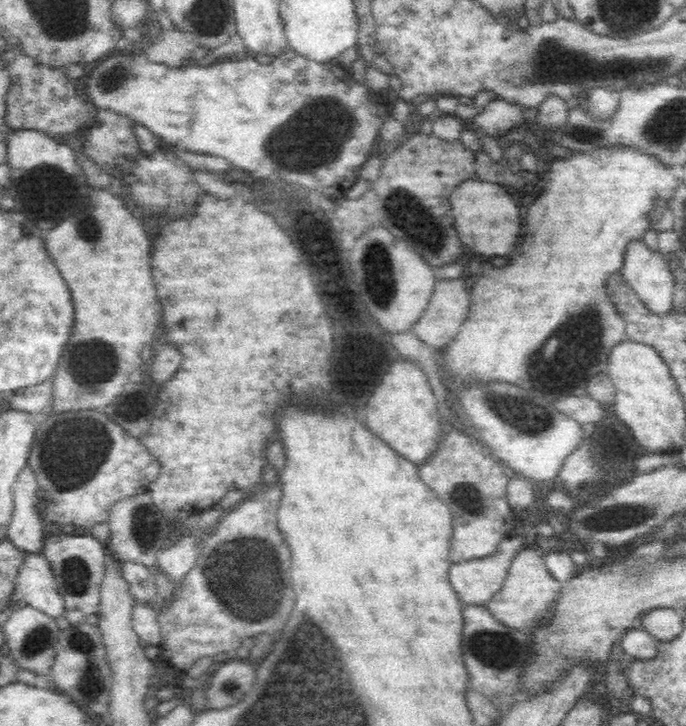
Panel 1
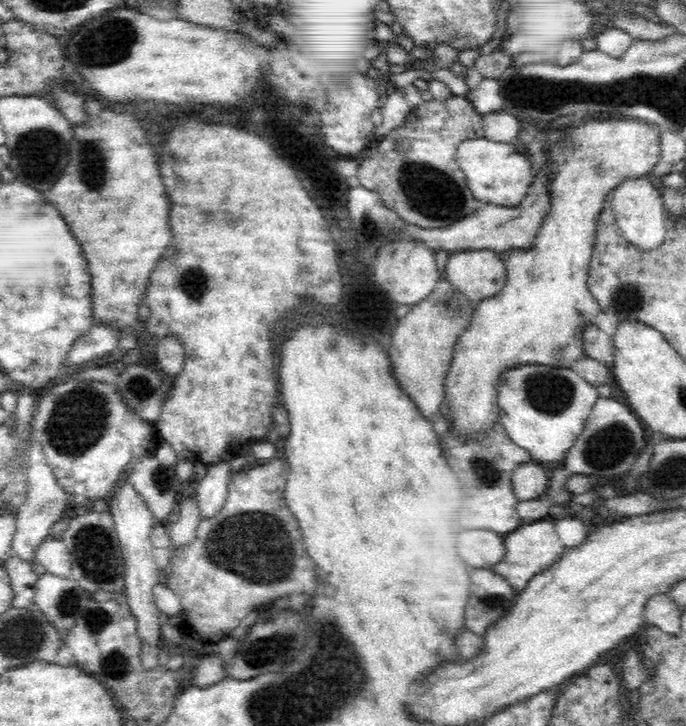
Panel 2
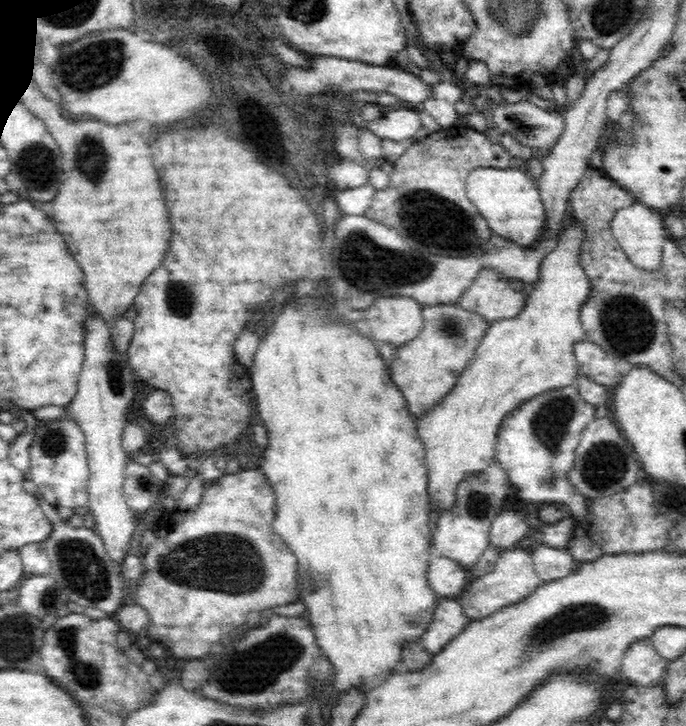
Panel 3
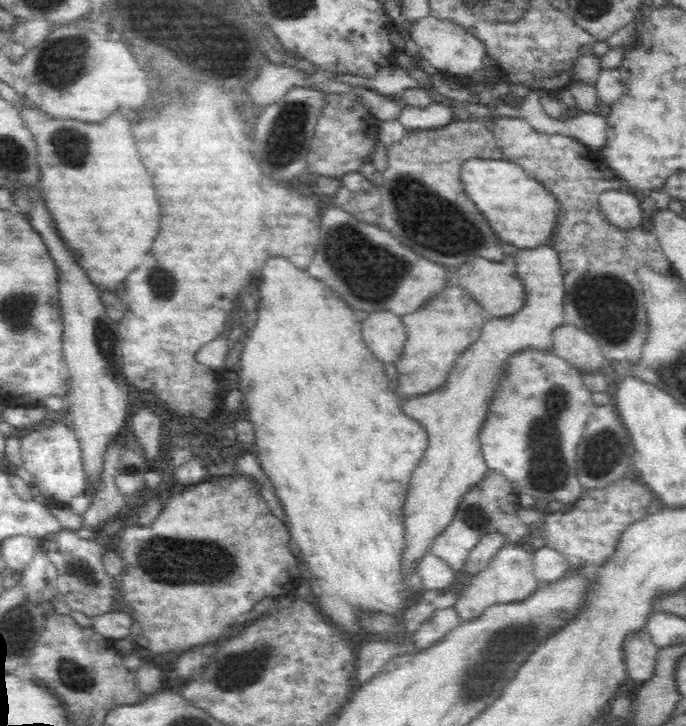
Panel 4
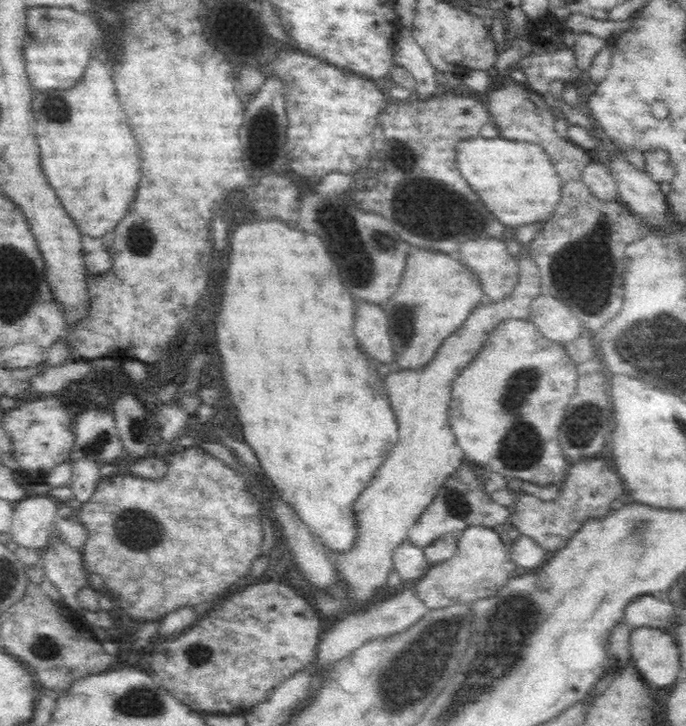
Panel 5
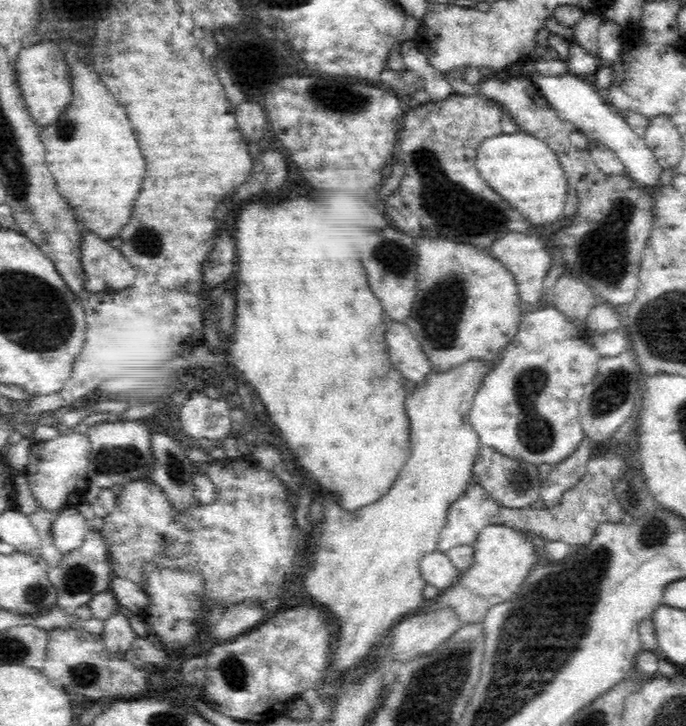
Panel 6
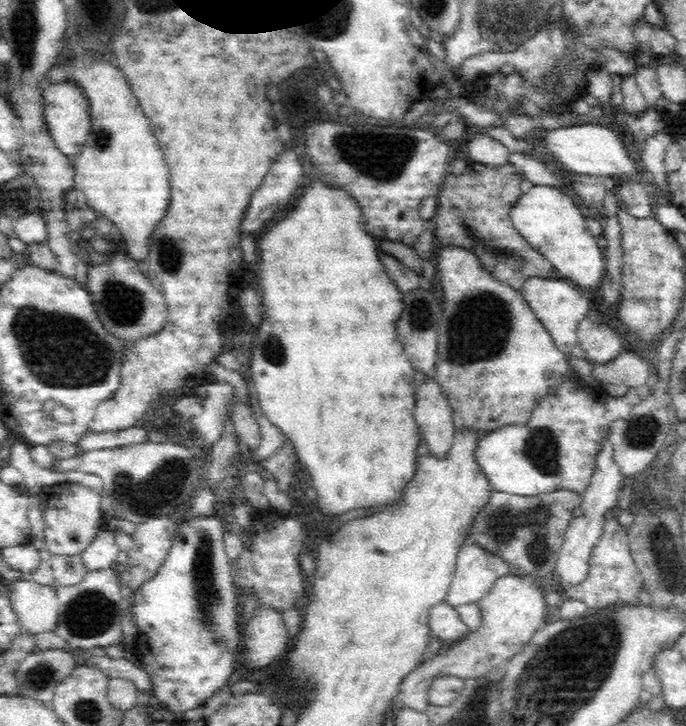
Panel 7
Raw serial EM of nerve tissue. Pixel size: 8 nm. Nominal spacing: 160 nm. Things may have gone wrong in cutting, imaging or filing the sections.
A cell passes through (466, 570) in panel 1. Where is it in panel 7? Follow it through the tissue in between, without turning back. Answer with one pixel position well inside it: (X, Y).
(445, 624)

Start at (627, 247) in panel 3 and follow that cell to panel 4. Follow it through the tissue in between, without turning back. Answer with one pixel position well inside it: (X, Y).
(623, 209)

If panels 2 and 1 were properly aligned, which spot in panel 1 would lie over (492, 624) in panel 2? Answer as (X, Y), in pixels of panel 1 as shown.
(475, 663)

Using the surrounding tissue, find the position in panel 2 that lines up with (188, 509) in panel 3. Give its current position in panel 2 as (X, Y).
(206, 494)

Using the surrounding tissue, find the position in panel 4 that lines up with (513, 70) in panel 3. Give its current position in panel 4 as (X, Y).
(501, 57)

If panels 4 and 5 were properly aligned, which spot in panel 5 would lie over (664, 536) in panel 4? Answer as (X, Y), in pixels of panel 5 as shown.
(640, 520)

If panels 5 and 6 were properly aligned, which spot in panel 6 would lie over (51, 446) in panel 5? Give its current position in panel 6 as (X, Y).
(71, 464)

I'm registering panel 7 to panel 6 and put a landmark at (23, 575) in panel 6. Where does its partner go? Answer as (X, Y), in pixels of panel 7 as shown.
(39, 608)

